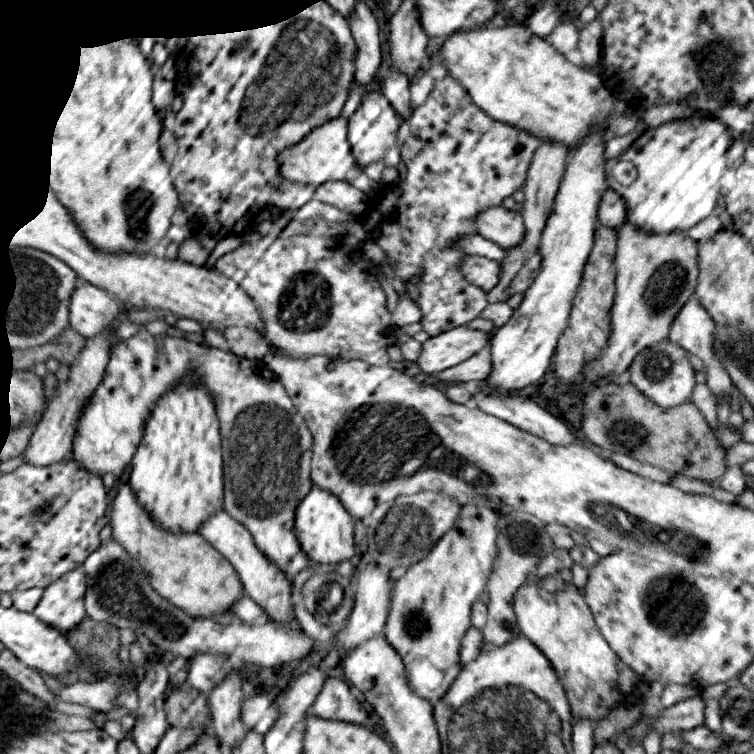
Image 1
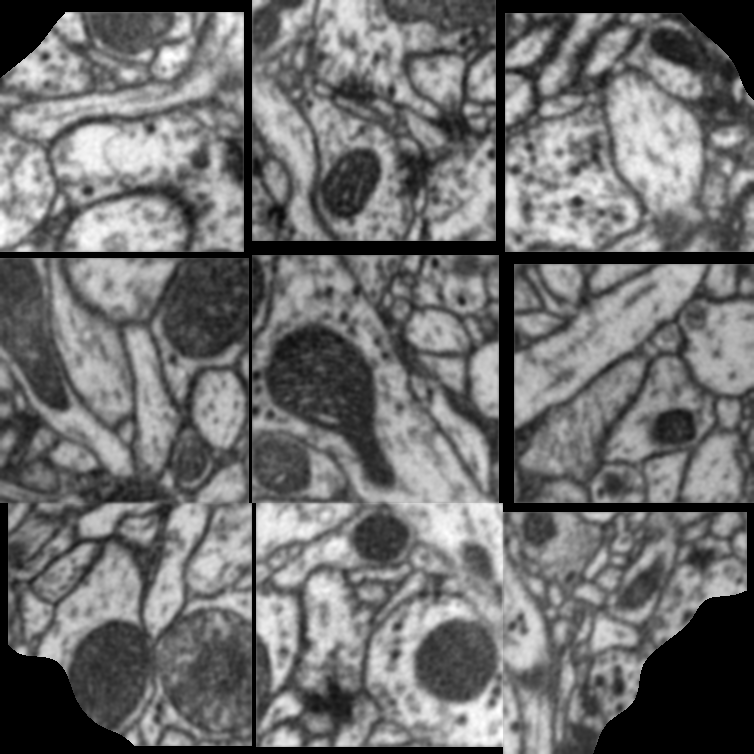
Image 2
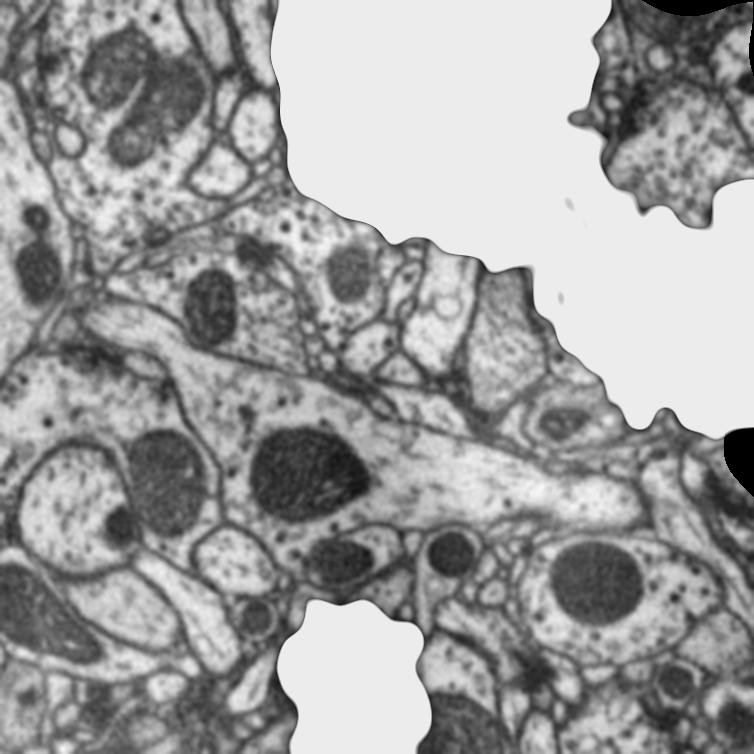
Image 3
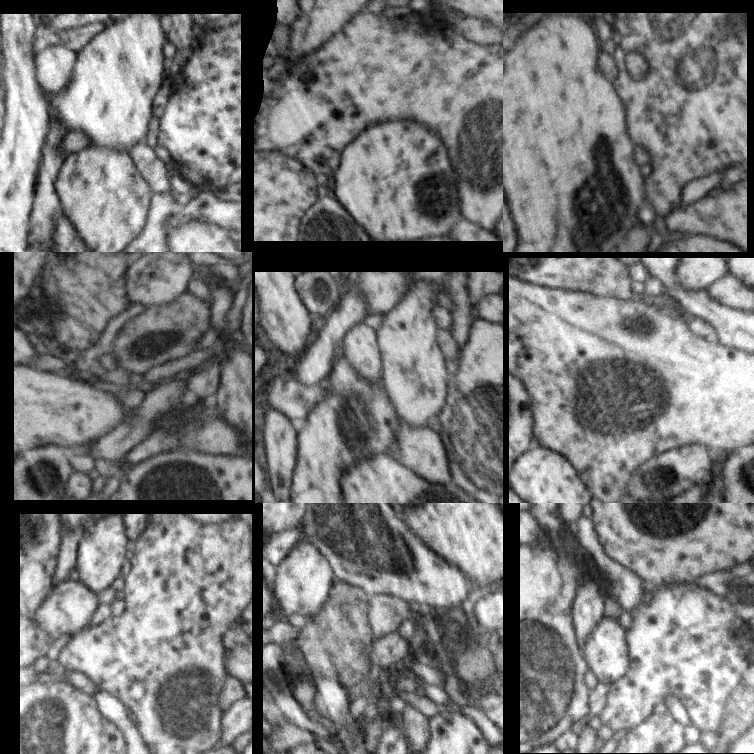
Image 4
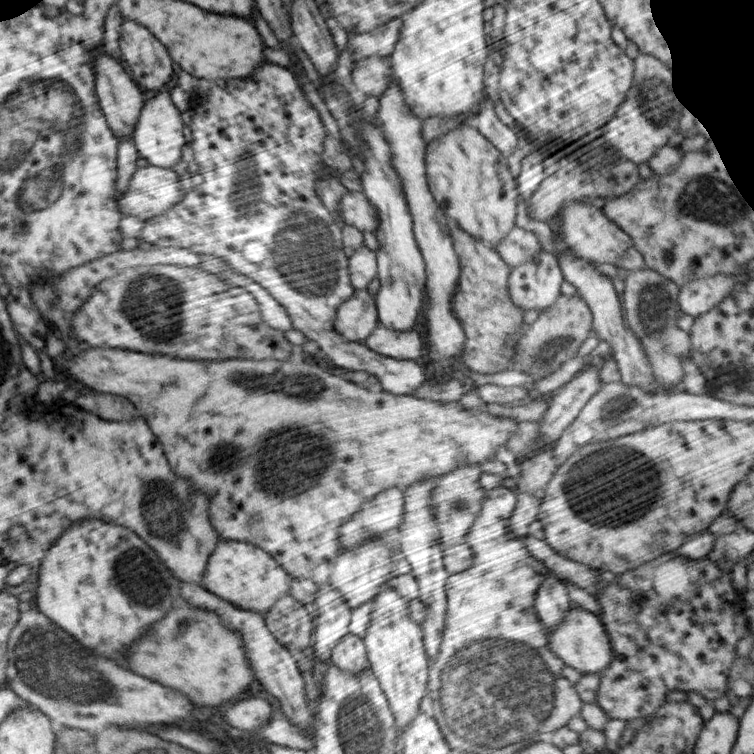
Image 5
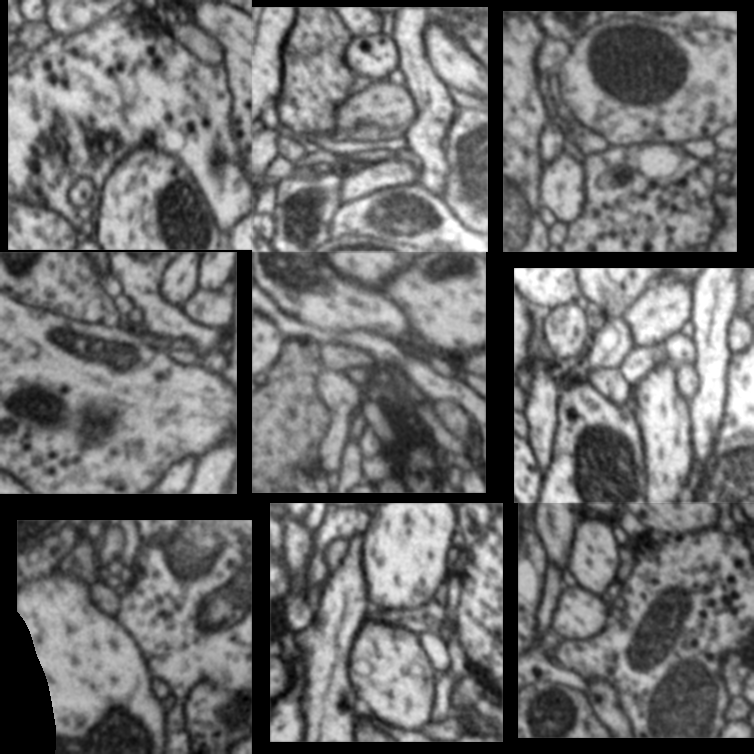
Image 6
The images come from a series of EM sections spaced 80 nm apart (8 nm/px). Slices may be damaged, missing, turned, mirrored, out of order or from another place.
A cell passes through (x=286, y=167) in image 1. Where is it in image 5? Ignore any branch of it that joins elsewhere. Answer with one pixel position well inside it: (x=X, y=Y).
(x=154, y=190)

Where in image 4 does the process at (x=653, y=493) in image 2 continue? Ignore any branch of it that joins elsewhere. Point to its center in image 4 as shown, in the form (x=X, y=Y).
(x=148, y=251)

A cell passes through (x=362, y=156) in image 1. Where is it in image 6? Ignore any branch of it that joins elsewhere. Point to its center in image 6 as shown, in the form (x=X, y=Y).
(x=596, y=558)

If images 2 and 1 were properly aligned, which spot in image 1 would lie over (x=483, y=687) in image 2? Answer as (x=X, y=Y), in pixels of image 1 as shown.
(x=715, y=615)

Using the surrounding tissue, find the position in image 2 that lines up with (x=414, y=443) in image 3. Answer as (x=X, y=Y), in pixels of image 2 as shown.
(x=430, y=439)

